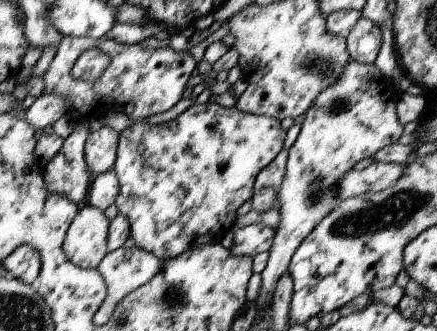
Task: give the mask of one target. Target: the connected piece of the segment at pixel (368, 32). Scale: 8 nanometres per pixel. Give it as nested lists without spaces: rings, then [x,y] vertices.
[[[364,16],[347,37],[347,50],[354,61],[360,63],[374,63],[382,45],[382,32]]]

